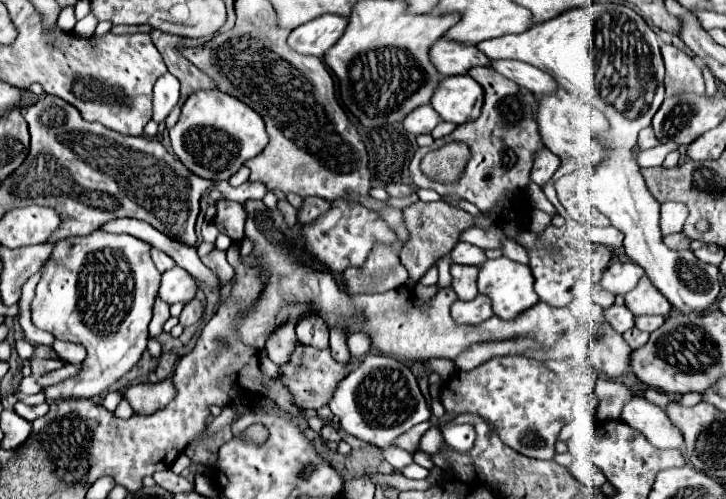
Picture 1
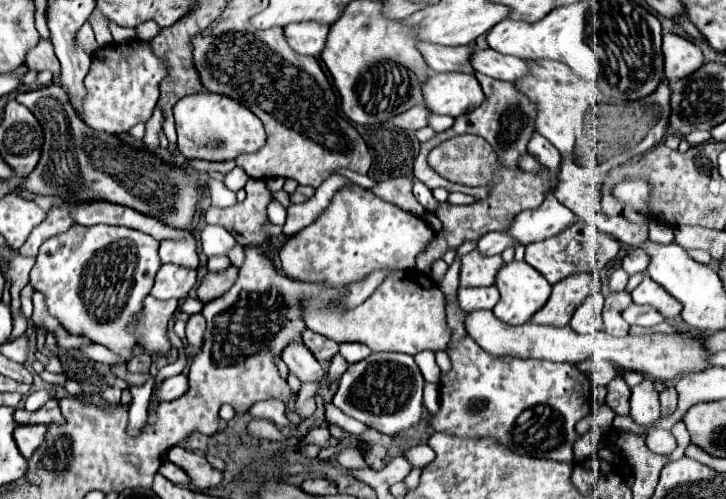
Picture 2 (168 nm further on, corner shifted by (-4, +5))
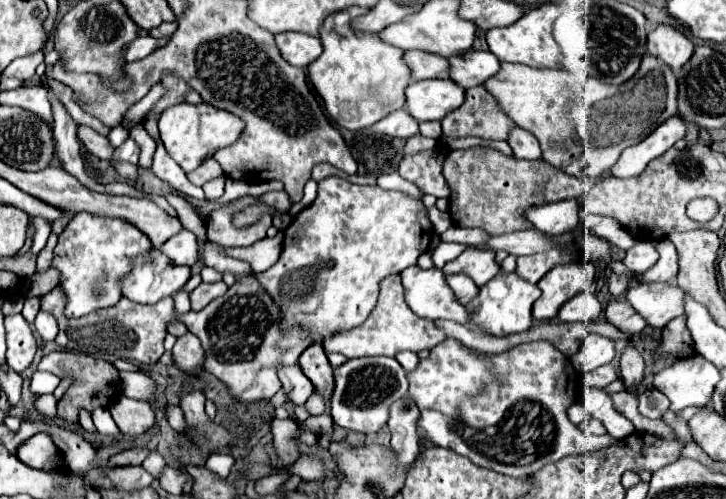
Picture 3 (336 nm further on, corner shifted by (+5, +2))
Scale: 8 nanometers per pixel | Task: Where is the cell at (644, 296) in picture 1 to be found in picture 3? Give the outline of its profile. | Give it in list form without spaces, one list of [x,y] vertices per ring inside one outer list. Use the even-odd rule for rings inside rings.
[[[636,283],[628,289],[626,299],[650,327],[662,329],[674,317],[684,313],[686,293],[672,283]]]

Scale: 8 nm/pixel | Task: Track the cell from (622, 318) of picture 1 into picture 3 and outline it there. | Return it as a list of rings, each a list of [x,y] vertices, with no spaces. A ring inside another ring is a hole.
[[[588,335],[582,349],[574,354],[570,361],[581,374],[592,371],[600,365],[608,365],[614,359],[614,341],[602,335]]]

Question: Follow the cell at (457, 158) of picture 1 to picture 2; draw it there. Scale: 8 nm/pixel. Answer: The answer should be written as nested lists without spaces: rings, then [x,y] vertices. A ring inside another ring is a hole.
[[[463,134],[465,138],[451,138],[449,142],[433,148],[429,152],[429,166],[437,172],[443,174],[443,178],[457,182],[457,184],[471,184],[471,186],[489,186],[489,198],[487,200],[479,200],[471,206],[455,206],[449,202],[439,204],[437,208],[437,218],[443,222],[443,234],[437,234],[431,244],[417,256],[417,264],[415,268],[421,272],[431,272],[431,266],[435,260],[439,260],[447,250],[461,246],[467,240],[477,240],[481,238],[485,232],[491,230],[505,230],[509,226],[509,222],[523,210],[535,210],[537,206],[541,206],[545,192],[551,190],[555,186],[555,176],[545,170],[543,174],[533,174],[533,172],[523,172],[519,168],[501,168],[497,164],[497,156],[491,150],[491,146],[477,136],[471,134]]]

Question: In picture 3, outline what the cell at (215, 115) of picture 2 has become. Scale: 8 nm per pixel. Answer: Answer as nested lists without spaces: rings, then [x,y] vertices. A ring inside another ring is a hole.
[[[180,103],[180,105],[172,105],[168,107],[160,121],[158,121],[158,129],[160,129],[160,139],[168,151],[168,155],[186,171],[194,171],[204,159],[212,157],[214,151],[232,145],[236,141],[236,137],[240,137],[244,123],[234,117],[228,111],[220,111],[208,103],[200,103],[200,105],[190,105],[190,103]]]

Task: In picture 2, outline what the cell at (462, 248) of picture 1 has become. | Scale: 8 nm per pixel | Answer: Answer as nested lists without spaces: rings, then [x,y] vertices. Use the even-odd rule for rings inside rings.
[[[487,232],[477,240],[477,252],[491,256],[491,254],[501,254],[505,248],[515,246],[515,242],[505,234],[505,232]]]

